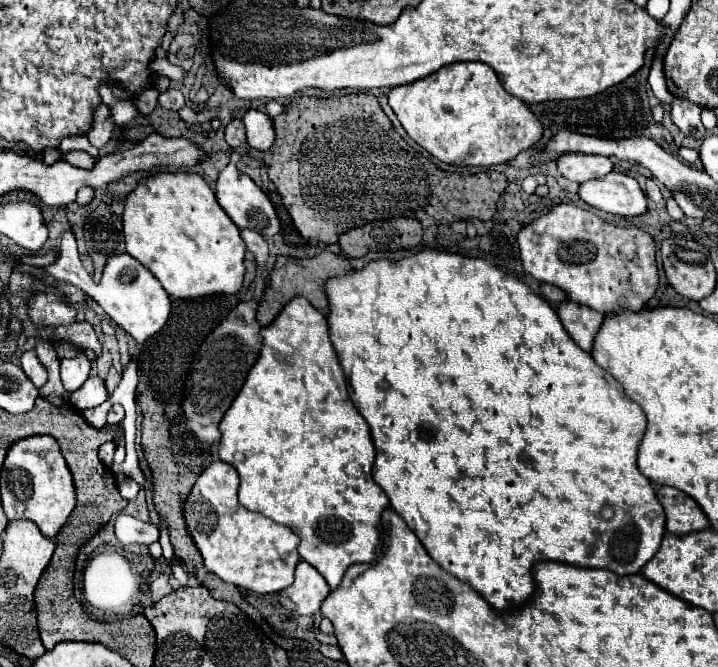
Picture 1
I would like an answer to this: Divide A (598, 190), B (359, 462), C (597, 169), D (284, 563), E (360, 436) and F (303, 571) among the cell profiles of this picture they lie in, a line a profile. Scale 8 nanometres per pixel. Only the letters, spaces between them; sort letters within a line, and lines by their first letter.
A
B E
C
D
F

